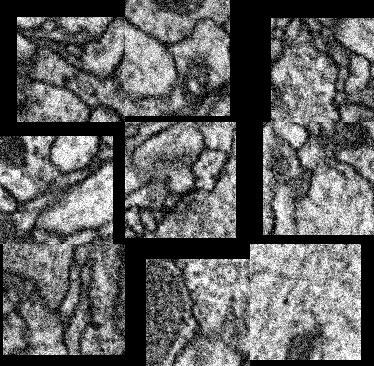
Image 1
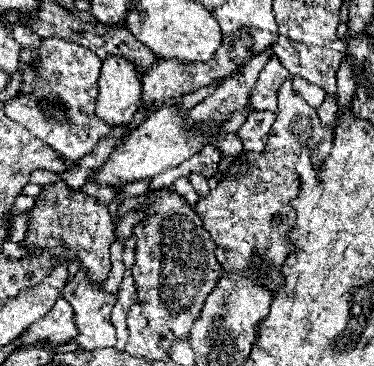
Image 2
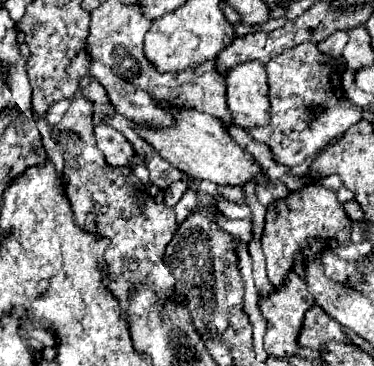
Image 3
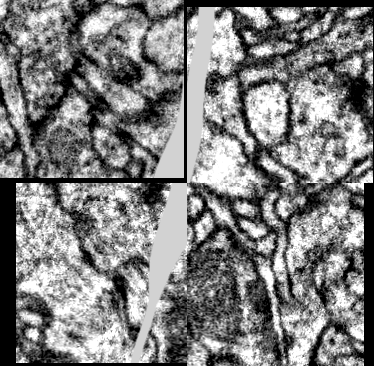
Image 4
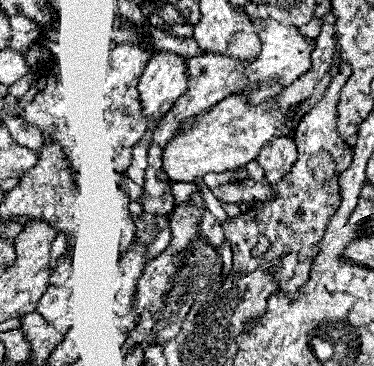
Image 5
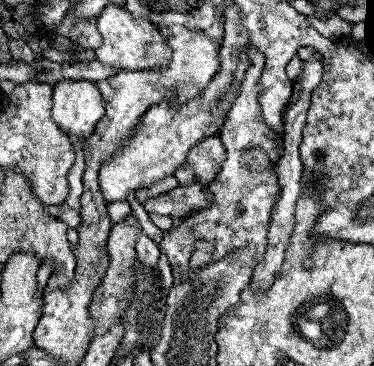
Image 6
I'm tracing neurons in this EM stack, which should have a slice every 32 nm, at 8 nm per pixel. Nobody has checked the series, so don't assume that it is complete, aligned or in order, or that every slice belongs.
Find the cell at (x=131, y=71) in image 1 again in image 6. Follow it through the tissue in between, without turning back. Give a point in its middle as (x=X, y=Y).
(x=120, y=33)

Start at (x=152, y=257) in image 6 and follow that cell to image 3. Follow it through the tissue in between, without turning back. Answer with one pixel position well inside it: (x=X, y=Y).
(x=188, y=203)

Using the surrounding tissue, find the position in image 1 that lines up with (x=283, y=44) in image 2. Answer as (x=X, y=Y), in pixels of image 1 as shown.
(x=278, y=109)

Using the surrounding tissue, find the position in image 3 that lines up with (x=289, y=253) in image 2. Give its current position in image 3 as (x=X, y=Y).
(x=113, y=293)

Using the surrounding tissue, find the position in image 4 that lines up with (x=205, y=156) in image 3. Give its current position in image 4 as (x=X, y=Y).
(x=229, y=179)

